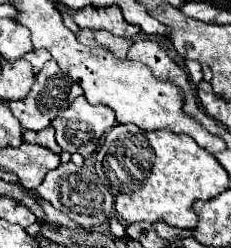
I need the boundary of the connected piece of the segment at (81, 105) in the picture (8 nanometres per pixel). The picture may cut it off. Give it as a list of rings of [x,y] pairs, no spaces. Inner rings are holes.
[[[84,96],[76,98],[68,110],[56,116],[56,122],[52,122],[56,128],[56,142],[62,150],[74,154],[82,154],[88,158],[102,134],[116,126],[114,110],[108,106],[92,106]]]

